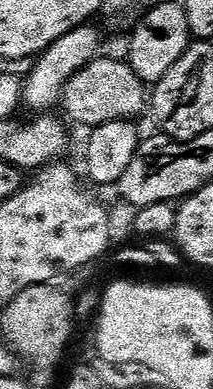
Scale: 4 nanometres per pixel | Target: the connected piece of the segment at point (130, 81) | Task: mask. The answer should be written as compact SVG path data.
M99 57L93 59L84 69L80 69L77 75L73 75L62 86L61 110L66 110L67 120L75 119L83 123L86 129L93 129L104 125L108 121L117 119L133 120L148 103L148 91L140 77L130 68L129 62L118 59L105 59Z

